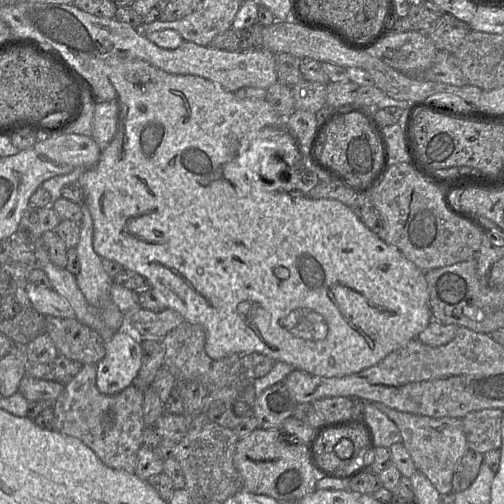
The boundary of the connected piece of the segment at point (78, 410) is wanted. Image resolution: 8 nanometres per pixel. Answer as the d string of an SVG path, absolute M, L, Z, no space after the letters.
M84 364L80 371L64 384L62 393L51 406L54 410L52 429L83 441L106 466L134 473L137 465L137 453L142 446L142 431L145 427L143 391L130 385L117 394L103 394L97 388L96 377L96 364Z

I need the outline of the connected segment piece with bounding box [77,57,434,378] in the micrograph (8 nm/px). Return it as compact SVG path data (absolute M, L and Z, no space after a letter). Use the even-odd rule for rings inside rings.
M108 58L102 66L102 73L108 77L117 92L116 101L119 107L118 128L112 141L106 149L101 152L98 162L94 166L87 168L77 181L83 190L82 204L85 204L88 207L93 220L93 249L102 259L115 261L124 269L134 271L145 277L148 280L149 286L165 308L177 311L183 316L185 321L203 326L206 333L205 351L210 358L217 360L233 354L257 352L272 358L276 362L285 362L291 365L295 370L302 370L311 375L326 378L342 377L358 373L378 364L391 352L405 346L409 341L417 339L418 335L427 328L432 320L434 320L430 308L430 295L425 273L412 261L408 260L398 248L387 244L355 215L351 207L342 202L326 198L311 199L302 191L288 191L286 185L287 173L291 174L295 171L299 172L300 175L305 175L307 171L313 169L313 167L308 159L308 155L301 155L299 143L291 129L288 127L287 117L281 117L277 114L265 99L240 99L237 98L234 93L225 91L219 84L205 78L195 75L169 74L146 61L137 59ZM254 144L259 146L259 150L256 153L250 151L250 148ZM267 151L275 151L277 156L284 162L284 177L278 177L278 180L267 181L259 174L258 158L263 156Z

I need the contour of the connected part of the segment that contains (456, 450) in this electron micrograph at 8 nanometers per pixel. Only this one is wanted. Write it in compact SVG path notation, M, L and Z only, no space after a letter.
M375 403L398 427L402 443L410 454L416 470L425 475L441 496L452 495L452 478L459 460L469 450L462 419L431 418L423 415L401 412L382 403Z

